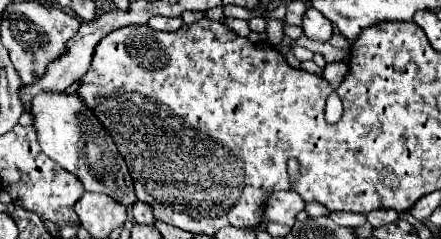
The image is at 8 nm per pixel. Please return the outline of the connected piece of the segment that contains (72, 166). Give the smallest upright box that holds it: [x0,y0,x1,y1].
[31,93,137,209]

